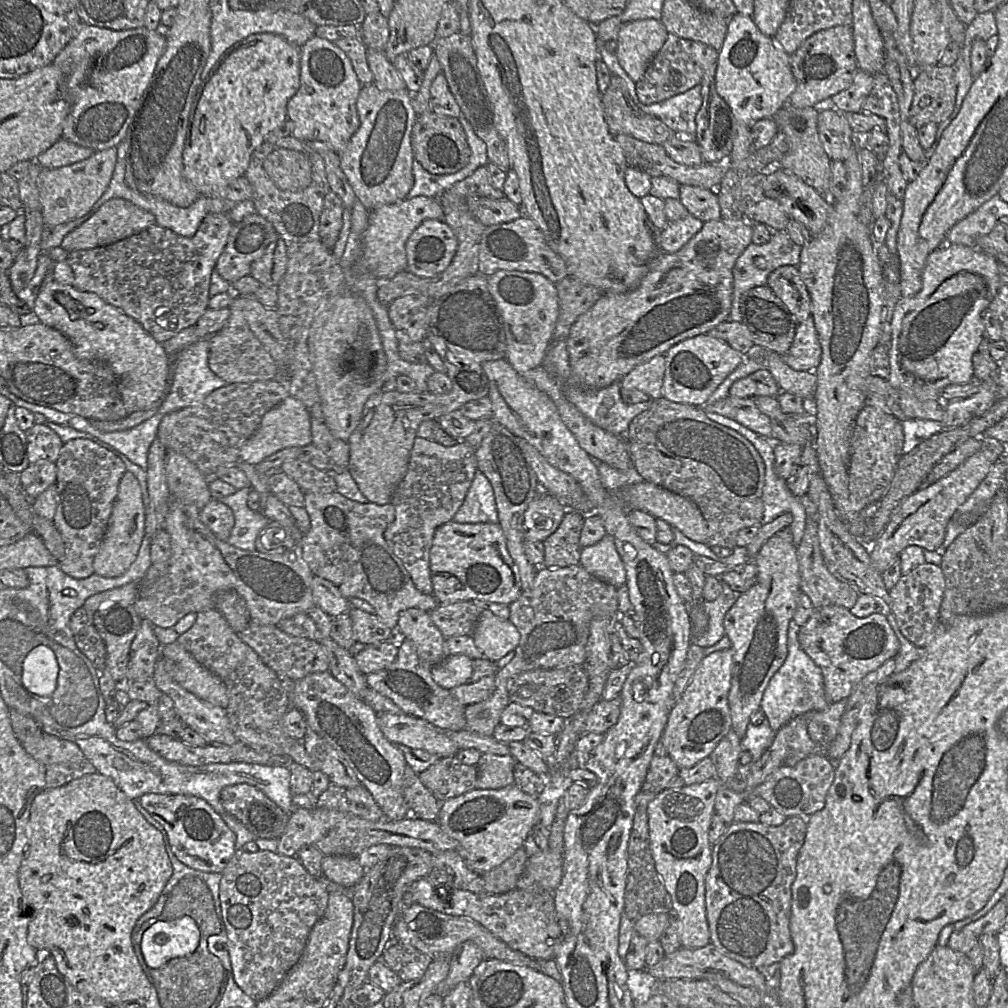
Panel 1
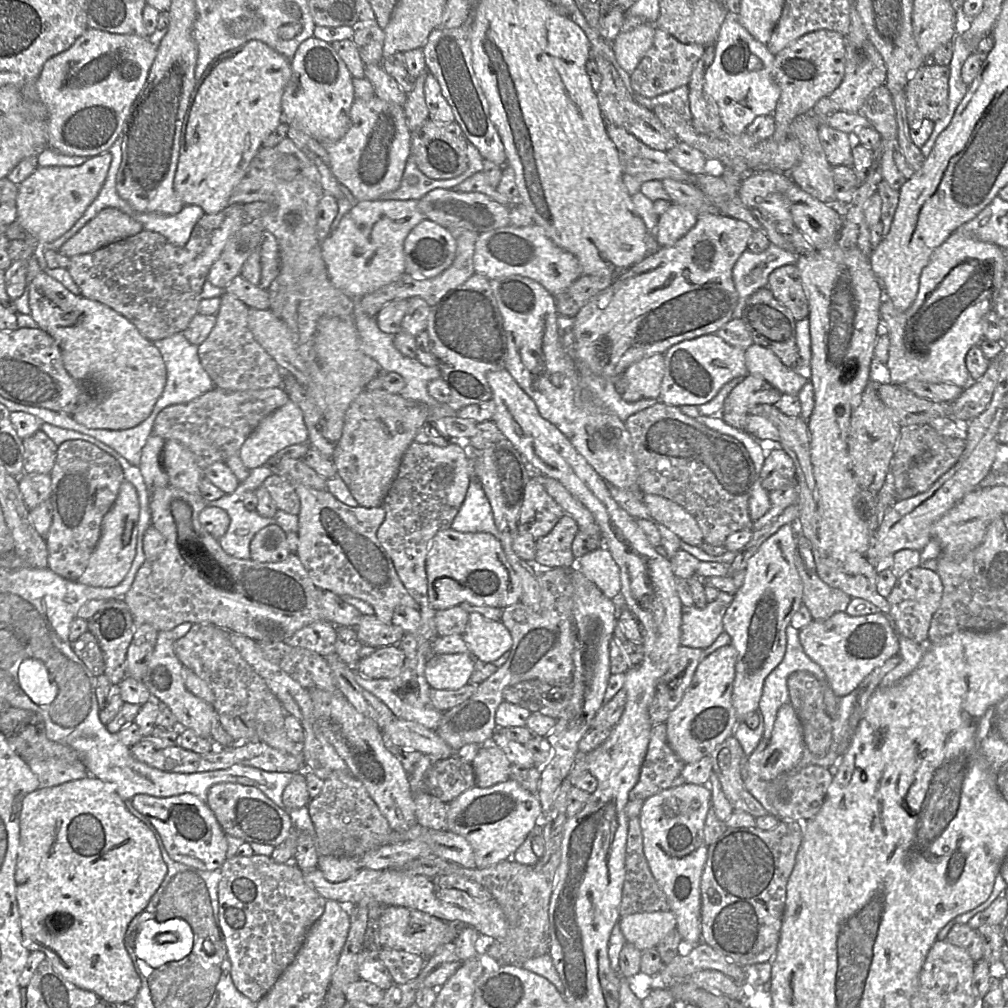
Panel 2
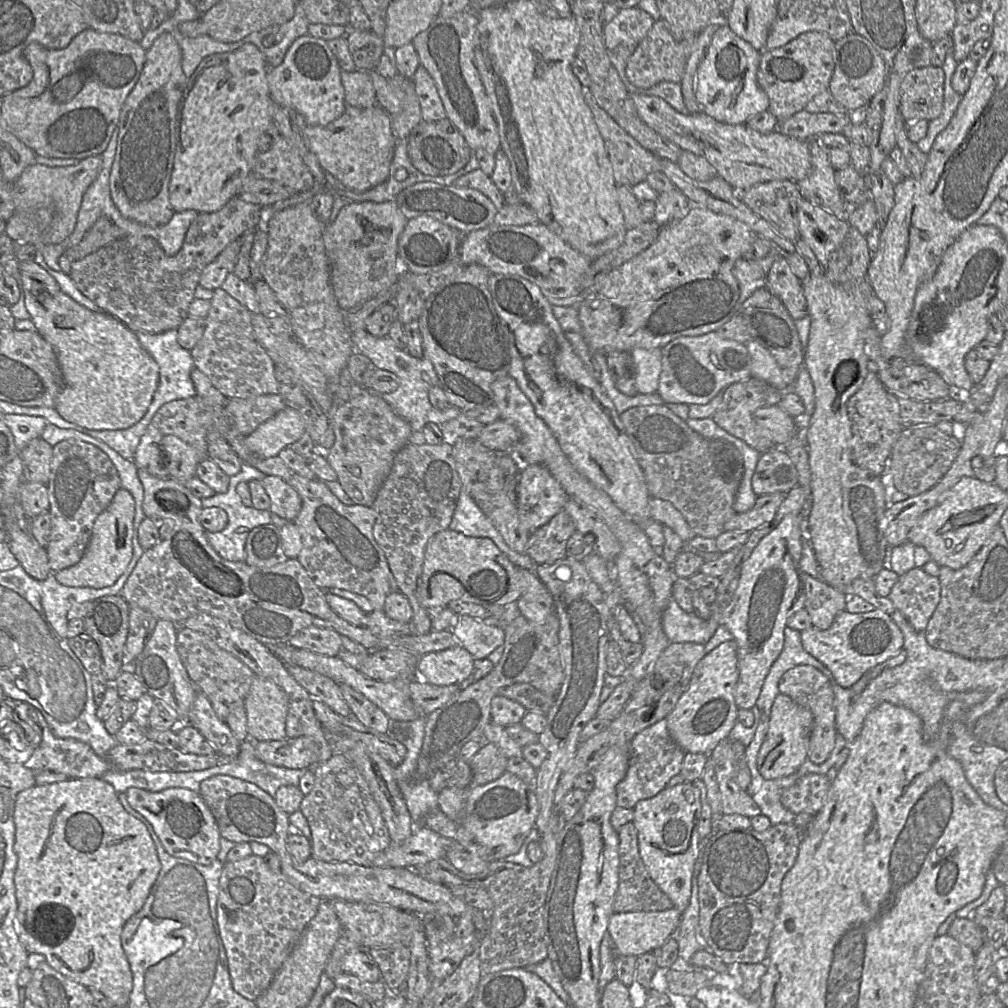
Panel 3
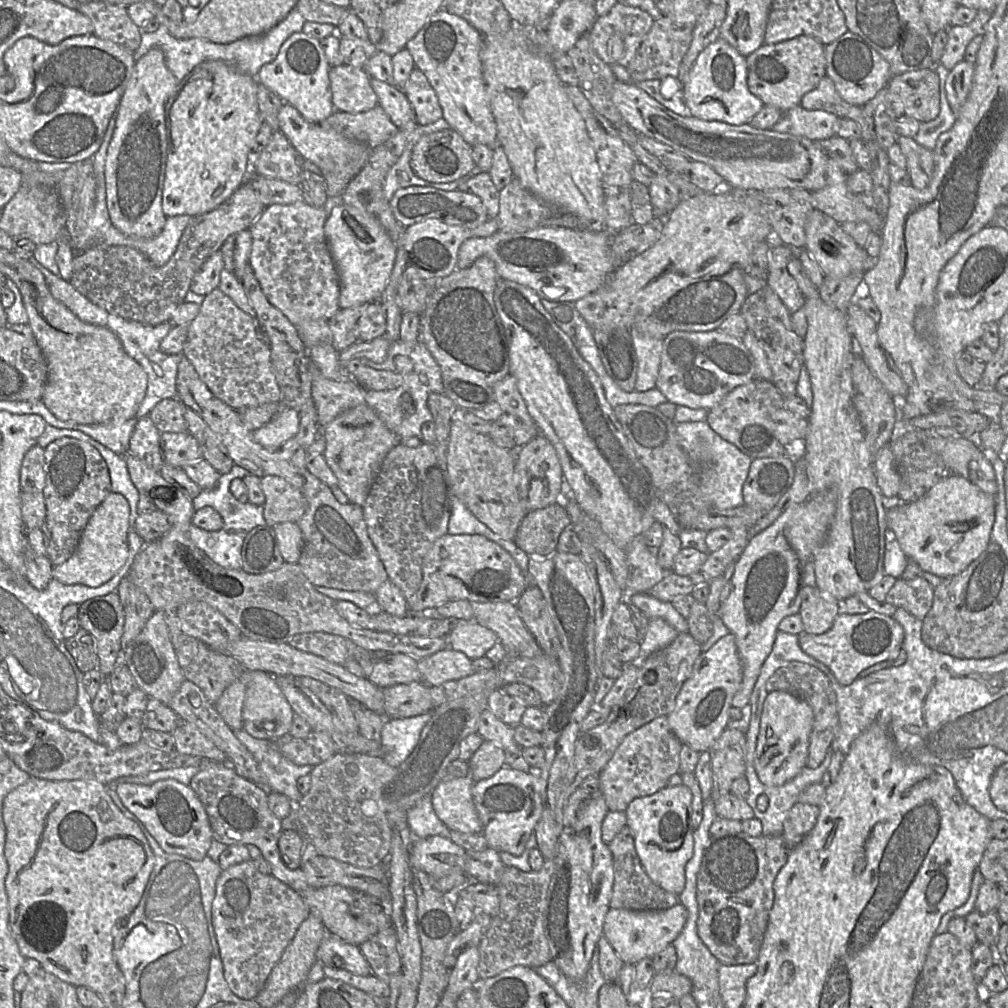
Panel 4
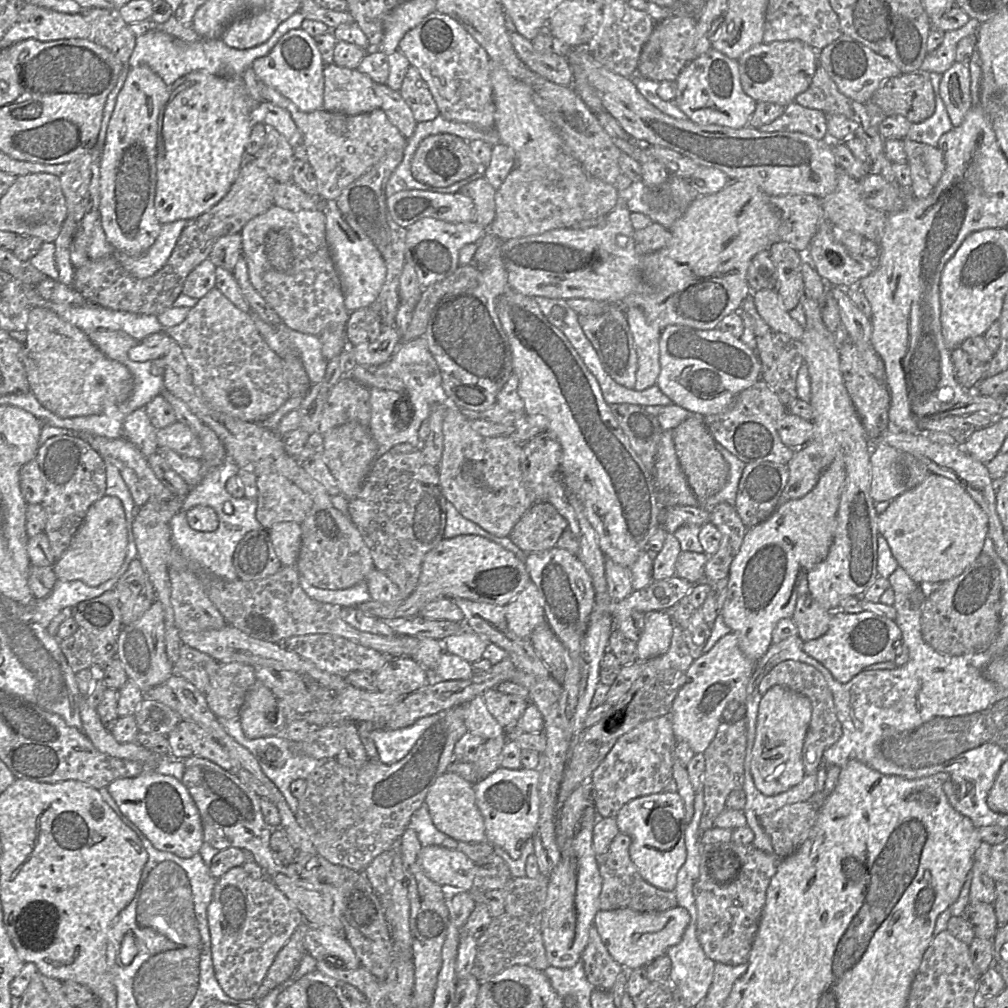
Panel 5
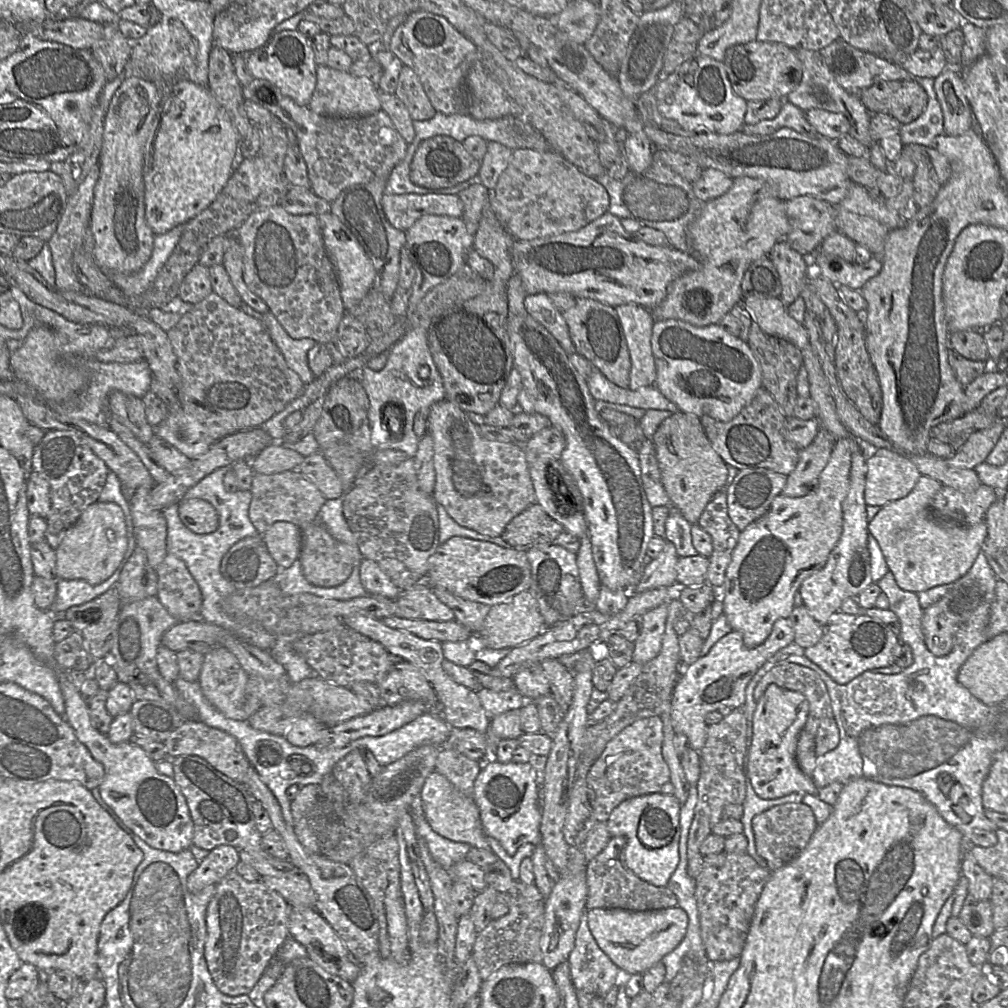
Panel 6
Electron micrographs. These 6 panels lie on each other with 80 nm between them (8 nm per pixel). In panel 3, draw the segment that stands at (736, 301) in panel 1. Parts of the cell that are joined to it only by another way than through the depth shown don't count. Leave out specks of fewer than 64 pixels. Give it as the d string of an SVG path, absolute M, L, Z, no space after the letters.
M772 251L760 260L738 259L733 268L733 274L740 288L737 301L737 313L740 314L742 304L758 289L767 287L768 274L772 264L779 255Z

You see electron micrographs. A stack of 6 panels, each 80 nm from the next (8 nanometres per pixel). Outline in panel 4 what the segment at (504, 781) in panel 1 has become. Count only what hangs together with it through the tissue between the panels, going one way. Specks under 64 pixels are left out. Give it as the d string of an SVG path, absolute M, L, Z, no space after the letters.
M483 741L468 761L474 783L492 777L503 766L505 751L490 741Z

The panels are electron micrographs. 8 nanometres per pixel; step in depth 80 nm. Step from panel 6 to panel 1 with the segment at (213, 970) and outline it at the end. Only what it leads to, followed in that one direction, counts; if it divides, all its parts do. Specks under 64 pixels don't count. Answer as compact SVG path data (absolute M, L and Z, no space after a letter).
M236 850L221 874L219 898L233 977L239 988L257 1003L279 986L300 959L312 928L325 913L330 893L307 872L297 857L277 852Z

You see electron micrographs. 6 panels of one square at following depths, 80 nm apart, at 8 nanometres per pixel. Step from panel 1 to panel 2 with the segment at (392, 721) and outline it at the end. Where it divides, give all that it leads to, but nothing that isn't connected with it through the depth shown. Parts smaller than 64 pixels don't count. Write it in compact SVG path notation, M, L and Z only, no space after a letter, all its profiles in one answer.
M394 717L381 730L384 736L390 738L395 744L426 754L434 761L446 759L455 754L435 730L414 721Z

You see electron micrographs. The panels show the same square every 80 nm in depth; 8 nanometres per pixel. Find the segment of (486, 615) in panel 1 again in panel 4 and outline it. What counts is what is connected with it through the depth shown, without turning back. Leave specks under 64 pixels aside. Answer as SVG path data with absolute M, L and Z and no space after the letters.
M456 620L447 635L448 646L463 652L471 660L483 657L497 642L497 635L490 629L478 624L474 620Z

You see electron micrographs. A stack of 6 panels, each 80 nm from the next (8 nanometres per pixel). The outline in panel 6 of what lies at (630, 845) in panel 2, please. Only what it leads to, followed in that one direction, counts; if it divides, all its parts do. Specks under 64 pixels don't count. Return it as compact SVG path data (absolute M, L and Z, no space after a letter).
M623 836L610 839L606 847L587 864L588 895L586 909L623 909L628 911L664 910L676 907L677 896L668 886L650 884L631 871L625 862L625 846L627 840Z

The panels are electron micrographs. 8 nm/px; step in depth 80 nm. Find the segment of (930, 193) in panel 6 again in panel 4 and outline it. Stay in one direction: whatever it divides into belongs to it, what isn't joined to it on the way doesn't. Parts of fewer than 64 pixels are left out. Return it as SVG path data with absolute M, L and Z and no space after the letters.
M897 136L897 143L906 158L910 185L916 189L924 189L934 172L933 151L919 145L911 137Z

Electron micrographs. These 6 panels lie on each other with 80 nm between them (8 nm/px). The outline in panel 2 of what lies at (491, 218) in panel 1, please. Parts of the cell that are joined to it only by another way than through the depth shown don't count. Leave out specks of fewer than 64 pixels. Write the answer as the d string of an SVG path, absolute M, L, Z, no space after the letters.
M437 188L419 199L418 205L426 219L448 230L462 228L482 234L509 226L510 205L502 205L483 193Z

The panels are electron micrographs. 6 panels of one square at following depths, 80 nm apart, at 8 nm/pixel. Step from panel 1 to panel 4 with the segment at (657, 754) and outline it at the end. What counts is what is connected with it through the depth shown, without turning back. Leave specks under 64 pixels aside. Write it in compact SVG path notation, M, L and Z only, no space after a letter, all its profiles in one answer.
M666 716L657 717L628 734L597 775L599 790L608 810L625 811L634 799L650 796L667 787L669 778L680 772L682 745L670 728Z

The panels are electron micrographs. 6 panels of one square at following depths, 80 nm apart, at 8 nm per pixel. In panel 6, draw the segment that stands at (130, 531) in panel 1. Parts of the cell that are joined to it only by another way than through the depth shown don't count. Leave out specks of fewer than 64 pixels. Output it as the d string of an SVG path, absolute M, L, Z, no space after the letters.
M96 501L82 512L56 548L56 578L85 580L92 585L101 584L116 571L127 546L127 528L122 508L113 502Z

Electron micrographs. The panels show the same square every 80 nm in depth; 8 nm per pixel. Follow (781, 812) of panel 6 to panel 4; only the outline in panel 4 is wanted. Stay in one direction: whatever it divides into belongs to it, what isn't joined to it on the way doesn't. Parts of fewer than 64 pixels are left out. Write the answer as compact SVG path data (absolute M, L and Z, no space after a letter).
M795 803L783 822L781 838L788 850L797 847L813 829L819 815L819 807L811 804Z

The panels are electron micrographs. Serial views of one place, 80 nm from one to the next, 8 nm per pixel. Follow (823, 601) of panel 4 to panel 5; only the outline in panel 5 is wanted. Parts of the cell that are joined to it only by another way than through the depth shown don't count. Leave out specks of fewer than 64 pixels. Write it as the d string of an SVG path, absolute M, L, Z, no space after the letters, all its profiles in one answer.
M810 594L798 596L792 620L802 641L816 639L825 634L833 613L822 607Z

